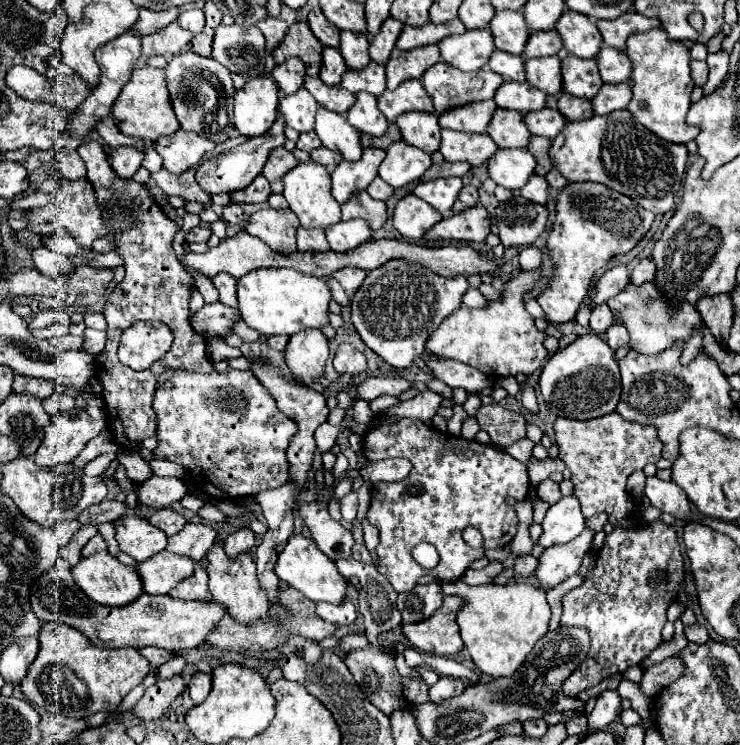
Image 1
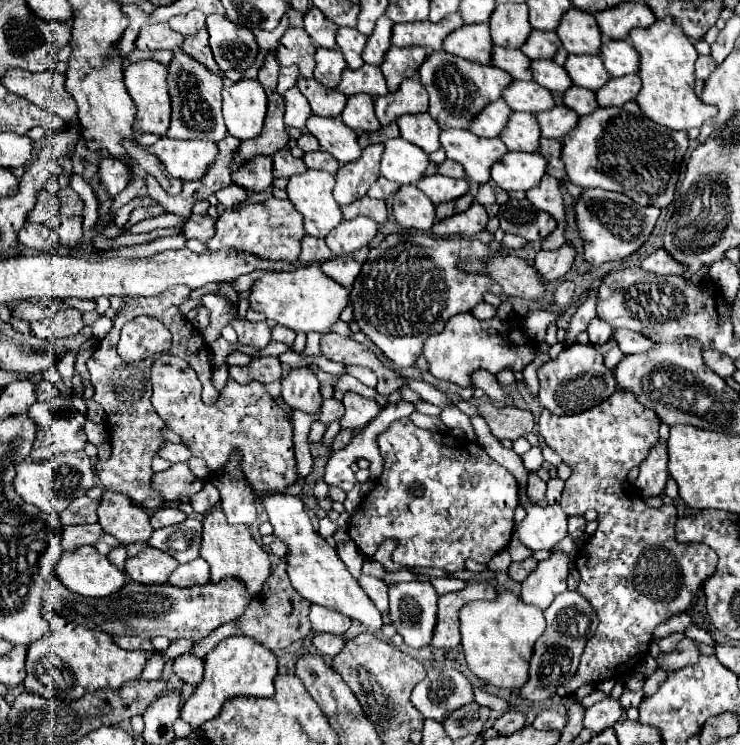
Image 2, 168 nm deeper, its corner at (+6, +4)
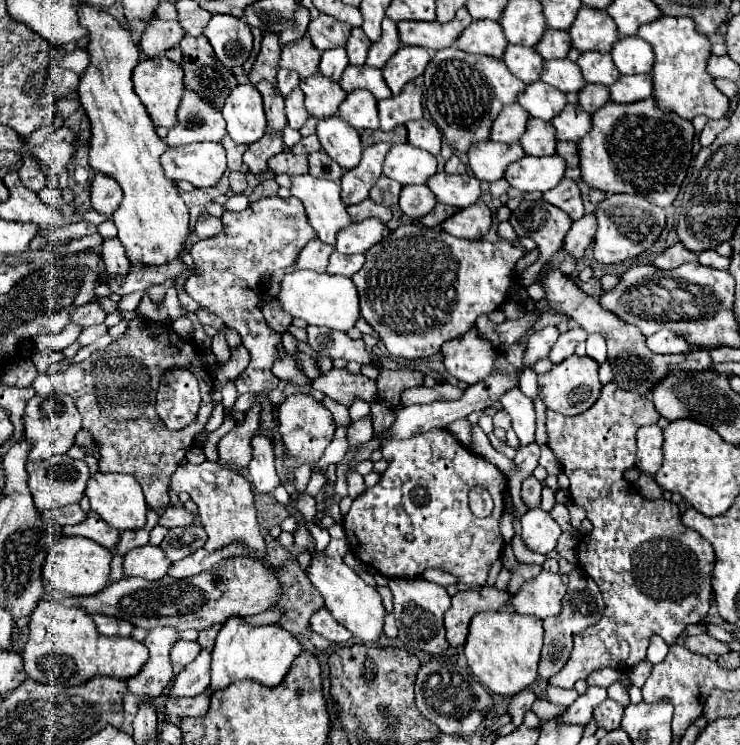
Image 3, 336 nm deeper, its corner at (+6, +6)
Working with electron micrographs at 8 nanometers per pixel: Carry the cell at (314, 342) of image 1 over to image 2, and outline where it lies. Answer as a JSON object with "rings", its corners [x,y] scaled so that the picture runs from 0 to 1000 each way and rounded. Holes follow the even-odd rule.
{"rings":[[[419,493],[395,495],[381,511],[381,536],[392,549],[405,549],[419,557],[432,554],[435,530],[430,525],[430,509]]]}

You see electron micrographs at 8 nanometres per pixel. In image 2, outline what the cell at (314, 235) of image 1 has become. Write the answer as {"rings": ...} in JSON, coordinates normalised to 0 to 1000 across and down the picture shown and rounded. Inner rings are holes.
{"rings":[[[414,315],[408,321],[408,340],[403,345],[403,353],[408,356],[422,356],[422,353],[438,353],[449,345],[449,337],[438,326],[438,321],[424,321]]]}

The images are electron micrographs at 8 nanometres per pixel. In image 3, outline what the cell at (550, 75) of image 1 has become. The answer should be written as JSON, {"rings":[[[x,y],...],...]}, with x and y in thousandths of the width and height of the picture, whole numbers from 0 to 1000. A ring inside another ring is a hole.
{"rings":[[[749,79],[749,82],[735,82],[735,93],[730,101],[730,109],[757,119],[759,125],[768,122],[784,122],[792,109],[786,98],[781,95],[781,87],[770,79]]]}

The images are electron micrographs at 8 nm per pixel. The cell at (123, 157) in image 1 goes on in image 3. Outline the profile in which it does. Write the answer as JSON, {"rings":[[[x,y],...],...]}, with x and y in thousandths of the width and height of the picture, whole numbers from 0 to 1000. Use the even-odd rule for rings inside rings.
{"rings":[[[130,232],[122,246],[122,267],[124,267],[124,278],[132,286],[151,291],[151,286],[159,281],[165,270],[165,254],[159,254],[159,246],[154,246],[141,232]]]}

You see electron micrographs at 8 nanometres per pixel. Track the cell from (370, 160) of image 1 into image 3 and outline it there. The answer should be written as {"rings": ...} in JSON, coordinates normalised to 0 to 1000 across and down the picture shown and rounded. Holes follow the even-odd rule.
{"rings":[[[508,192],[508,195],[495,197],[489,205],[489,216],[478,227],[462,235],[459,262],[468,275],[481,275],[497,264],[500,254],[516,235],[516,219],[524,200],[527,200],[524,192]]]}

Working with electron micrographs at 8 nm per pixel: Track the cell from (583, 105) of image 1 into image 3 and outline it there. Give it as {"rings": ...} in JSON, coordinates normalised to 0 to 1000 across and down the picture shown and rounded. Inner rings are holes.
{"rings":[[[792,114],[781,125],[781,138],[789,149],[803,152],[808,144],[814,144],[819,136],[824,136],[824,122],[819,114]]]}

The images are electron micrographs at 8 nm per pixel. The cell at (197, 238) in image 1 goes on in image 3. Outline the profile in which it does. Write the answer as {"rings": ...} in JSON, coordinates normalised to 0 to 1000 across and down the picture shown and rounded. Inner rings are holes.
{"rings":[[[273,286],[265,297],[265,305],[262,305],[262,313],[268,321],[281,321],[281,318],[289,318],[300,310],[300,297],[295,291],[286,291],[281,286]]]}

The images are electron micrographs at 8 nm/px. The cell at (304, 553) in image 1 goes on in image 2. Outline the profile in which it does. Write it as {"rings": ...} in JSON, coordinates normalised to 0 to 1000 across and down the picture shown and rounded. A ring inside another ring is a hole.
{"rings":[[[365,662],[354,667],[354,678],[362,686],[365,702],[370,705],[370,718],[381,726],[389,729],[392,742],[386,745],[386,750],[392,750],[392,761],[389,761],[389,772],[392,780],[397,785],[397,791],[416,804],[419,809],[443,815],[449,820],[457,820],[478,834],[486,834],[489,839],[497,842],[500,850],[511,850],[516,842],[516,826],[508,817],[505,807],[495,799],[495,793],[486,788],[486,783],[470,769],[468,758],[459,753],[457,742],[451,734],[446,734],[441,729],[441,723],[435,723],[419,702],[416,689],[411,686],[408,670],[397,667],[397,664],[381,664],[381,662]]]}

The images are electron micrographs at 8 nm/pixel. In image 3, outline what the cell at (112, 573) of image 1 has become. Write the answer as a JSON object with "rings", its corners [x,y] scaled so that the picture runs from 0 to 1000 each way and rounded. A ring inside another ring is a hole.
{"rings":[[[84,721],[68,740],[59,756],[59,777],[92,799],[127,799],[146,785],[151,740],[111,721]]]}

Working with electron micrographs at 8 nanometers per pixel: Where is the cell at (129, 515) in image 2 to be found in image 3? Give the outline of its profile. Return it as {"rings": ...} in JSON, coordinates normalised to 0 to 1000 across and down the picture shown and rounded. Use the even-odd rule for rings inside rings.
{"rings":[[[130,635],[116,651],[116,667],[122,670],[122,683],[132,689],[149,707],[159,713],[184,713],[197,705],[197,672],[189,648],[170,635]]]}

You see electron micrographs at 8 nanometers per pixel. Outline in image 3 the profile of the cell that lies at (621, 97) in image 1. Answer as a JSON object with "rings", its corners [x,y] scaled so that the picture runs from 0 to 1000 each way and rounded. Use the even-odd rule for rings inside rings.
{"rings":[[[849,101],[824,114],[824,136],[859,138],[881,128],[881,101]]]}

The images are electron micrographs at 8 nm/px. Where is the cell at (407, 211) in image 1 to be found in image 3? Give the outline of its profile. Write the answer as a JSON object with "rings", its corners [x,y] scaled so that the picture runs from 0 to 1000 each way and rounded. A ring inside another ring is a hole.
{"rings":[[[546,248],[538,275],[549,291],[568,294],[586,281],[589,264],[576,248]]]}

